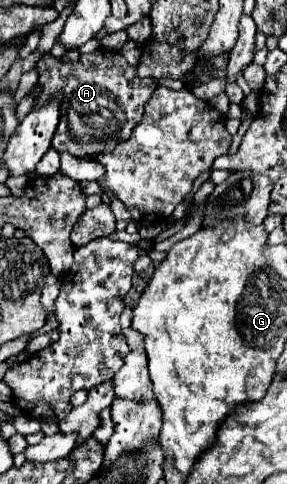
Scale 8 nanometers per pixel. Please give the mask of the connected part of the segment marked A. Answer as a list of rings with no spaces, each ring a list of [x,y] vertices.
[[[98,49],[90,55],[82,55],[82,59],[78,63],[62,63],[60,59],[52,57],[52,55],[42,55],[42,59],[36,65],[40,77],[38,77],[38,85],[42,87],[42,95],[36,103],[36,107],[40,107],[42,103],[46,103],[46,99],[50,97],[50,93],[54,91],[62,91],[62,109],[60,109],[60,125],[58,131],[54,135],[52,147],[62,153],[72,153],[72,155],[98,155],[100,151],[110,151],[112,147],[116,147],[116,143],[122,143],[124,139],[128,139],[128,135],[132,133],[132,127],[136,127],[136,123],[140,123],[142,113],[144,113],[144,101],[148,101],[148,95],[152,95],[152,91],[156,89],[156,81],[154,79],[140,79],[136,75],[136,67],[128,65],[128,61],[118,53],[118,51],[110,51],[110,49]]]

